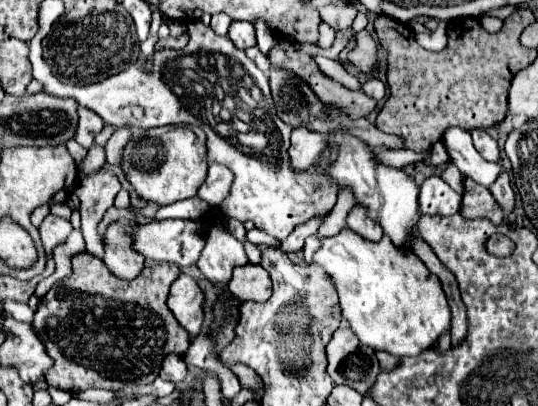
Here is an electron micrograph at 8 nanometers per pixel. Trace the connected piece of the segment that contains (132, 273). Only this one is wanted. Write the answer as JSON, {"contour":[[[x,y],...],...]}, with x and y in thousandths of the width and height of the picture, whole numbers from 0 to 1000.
{"contour":[[[219,539],[193,574],[193,648],[223,687],[249,687],[268,663],[268,633],[242,608],[245,559],[245,544]]]}

